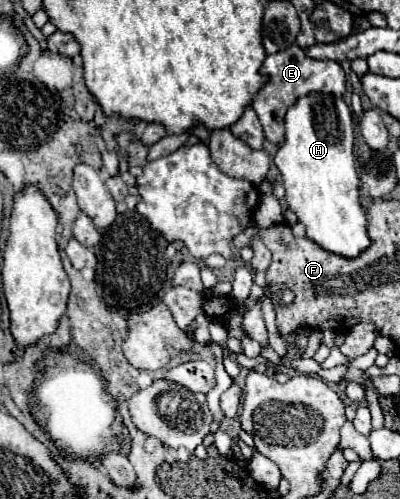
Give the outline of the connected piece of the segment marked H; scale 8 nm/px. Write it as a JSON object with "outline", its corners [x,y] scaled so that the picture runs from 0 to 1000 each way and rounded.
{"outline":[[[773,188],[748,196],[713,232],[713,285],[688,329],[708,353],[723,421],[763,453],[763,473],[823,509],[893,517],[923,497],[918,433],[898,405],[898,349],[883,309],[883,228],[838,192]]]}

